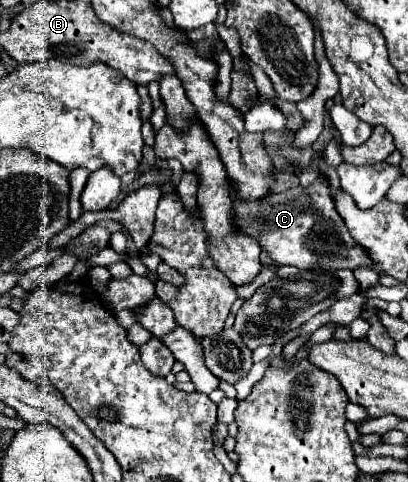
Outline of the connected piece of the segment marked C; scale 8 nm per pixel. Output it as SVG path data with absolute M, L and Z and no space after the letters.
M325 175L311 187L299 189L301 195L291 193L293 189L275 193L267 197L267 201L259 201L259 205L243 205L235 199L239 225L243 225L243 231L251 233L251 237L259 241L275 265L293 265L299 269L373 269L373 259L365 249L359 249L359 243L351 237L343 219L335 211Z

